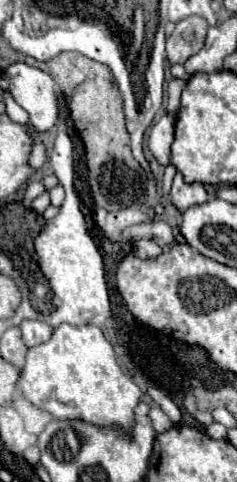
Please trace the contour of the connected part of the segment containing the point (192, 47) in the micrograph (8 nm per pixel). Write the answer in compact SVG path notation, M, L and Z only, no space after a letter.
M188 17L180 21L166 41L166 55L170 65L184 63L188 57L198 53L204 45L208 23L202 17Z

